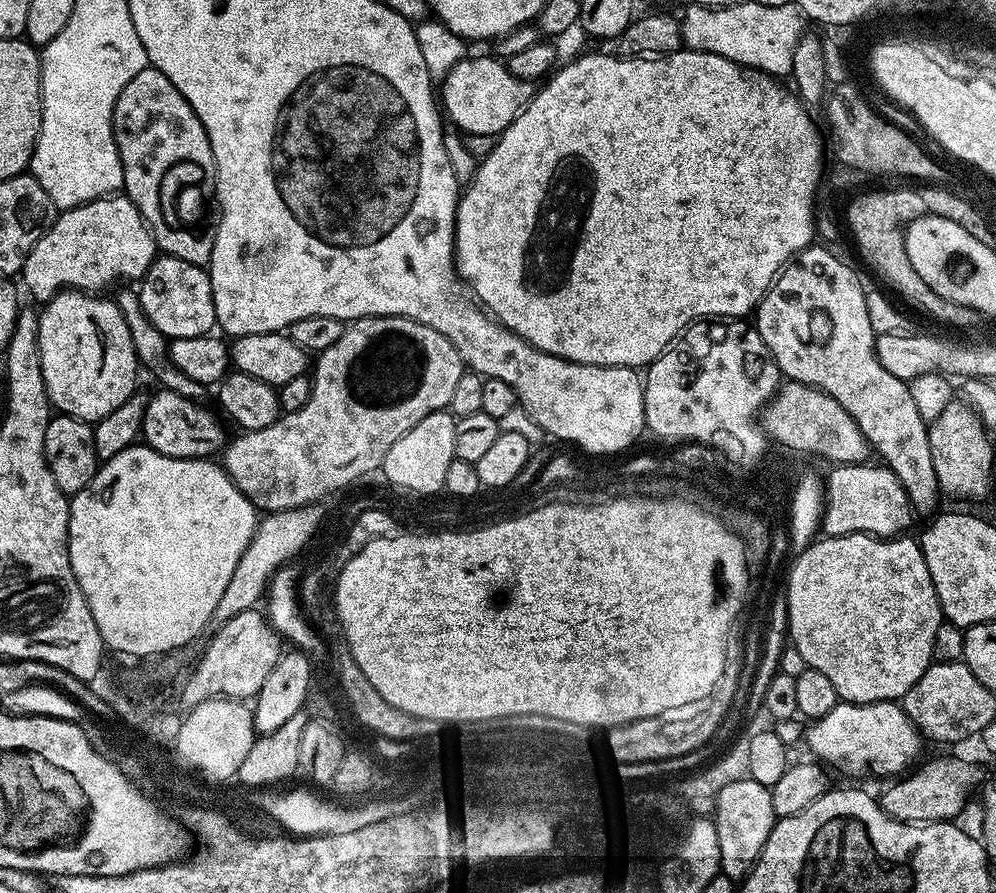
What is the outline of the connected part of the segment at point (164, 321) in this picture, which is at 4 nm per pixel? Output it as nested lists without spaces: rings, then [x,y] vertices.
[[[157,255],[144,279],[139,281],[138,295],[146,318],[172,340],[206,336],[217,327],[212,279],[201,265]]]

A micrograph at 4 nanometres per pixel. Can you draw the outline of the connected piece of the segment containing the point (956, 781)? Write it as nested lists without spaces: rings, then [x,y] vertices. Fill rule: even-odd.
[[[940,756],[919,768],[903,778],[893,779],[889,783],[892,785],[884,793],[879,793],[881,810],[890,818],[907,824],[926,824],[930,820],[955,821],[956,815],[967,806],[968,795],[980,780],[979,766],[960,756]]]

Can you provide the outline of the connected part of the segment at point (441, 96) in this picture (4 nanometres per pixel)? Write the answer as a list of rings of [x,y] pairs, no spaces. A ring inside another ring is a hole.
[[[495,55],[476,56],[458,61],[450,71],[442,77],[438,88],[438,100],[442,105],[445,117],[453,120],[461,133],[490,134],[499,137],[522,110],[531,102],[534,95],[534,84],[531,80],[514,78],[510,74],[507,63]]]

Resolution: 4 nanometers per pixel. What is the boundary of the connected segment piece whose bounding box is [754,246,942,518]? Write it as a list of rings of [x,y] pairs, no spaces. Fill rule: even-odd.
[[[816,247],[805,248],[776,277],[768,293],[760,299],[759,308],[755,309],[754,327],[758,334],[762,334],[762,342],[766,342],[781,373],[789,381],[809,384],[830,394],[830,398],[834,398],[834,402],[838,402],[842,410],[854,418],[867,438],[871,451],[875,455],[877,452],[881,456],[879,459],[894,473],[898,482],[902,482],[913,509],[919,515],[921,512],[924,518],[931,517],[937,511],[936,503],[942,499],[942,491],[934,472],[933,455],[930,454],[929,425],[918,414],[909,385],[894,378],[894,374],[890,374],[890,370],[886,370],[886,366],[882,366],[878,360],[877,334],[870,324],[866,288],[860,285],[855,270],[843,264],[834,253]]]

